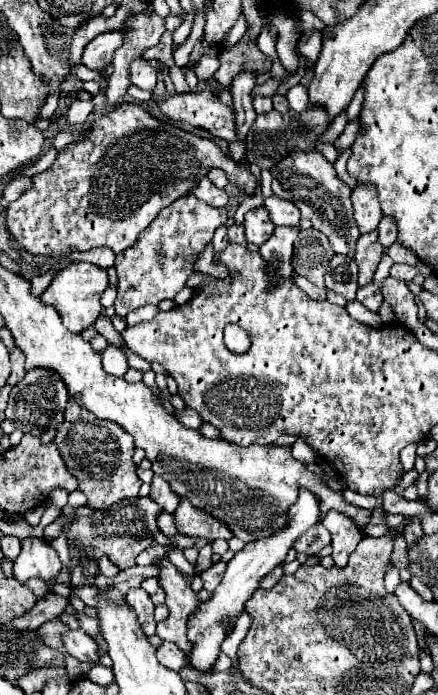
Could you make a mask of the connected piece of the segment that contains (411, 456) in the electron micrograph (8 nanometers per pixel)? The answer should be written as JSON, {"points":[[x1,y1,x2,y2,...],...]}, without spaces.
{"points":[[409,443,409,445,403,447,401,453,399,453,399,459,401,459,401,465,403,465,405,471,413,469,413,465,415,465,415,451,417,451,417,445,419,445,419,443]]}

